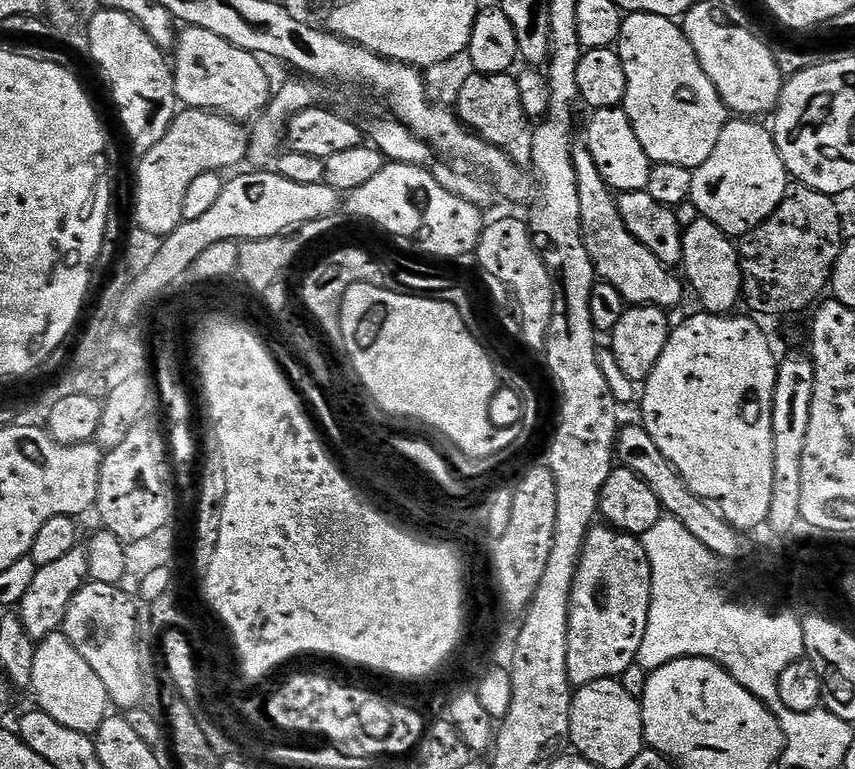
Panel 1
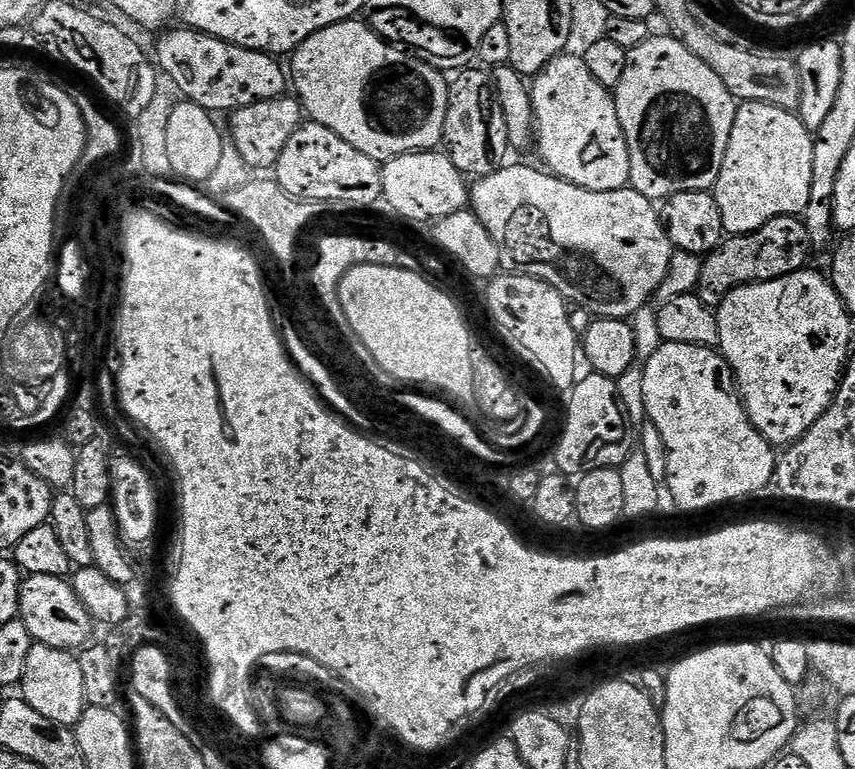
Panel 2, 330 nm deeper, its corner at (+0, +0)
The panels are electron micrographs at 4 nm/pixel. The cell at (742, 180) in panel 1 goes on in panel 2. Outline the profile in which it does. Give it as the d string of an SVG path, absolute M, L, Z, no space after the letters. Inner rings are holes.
M749 100L736 109L730 146L716 179L714 195L728 236L745 236L779 216L800 216L810 202L814 136L796 112Z

